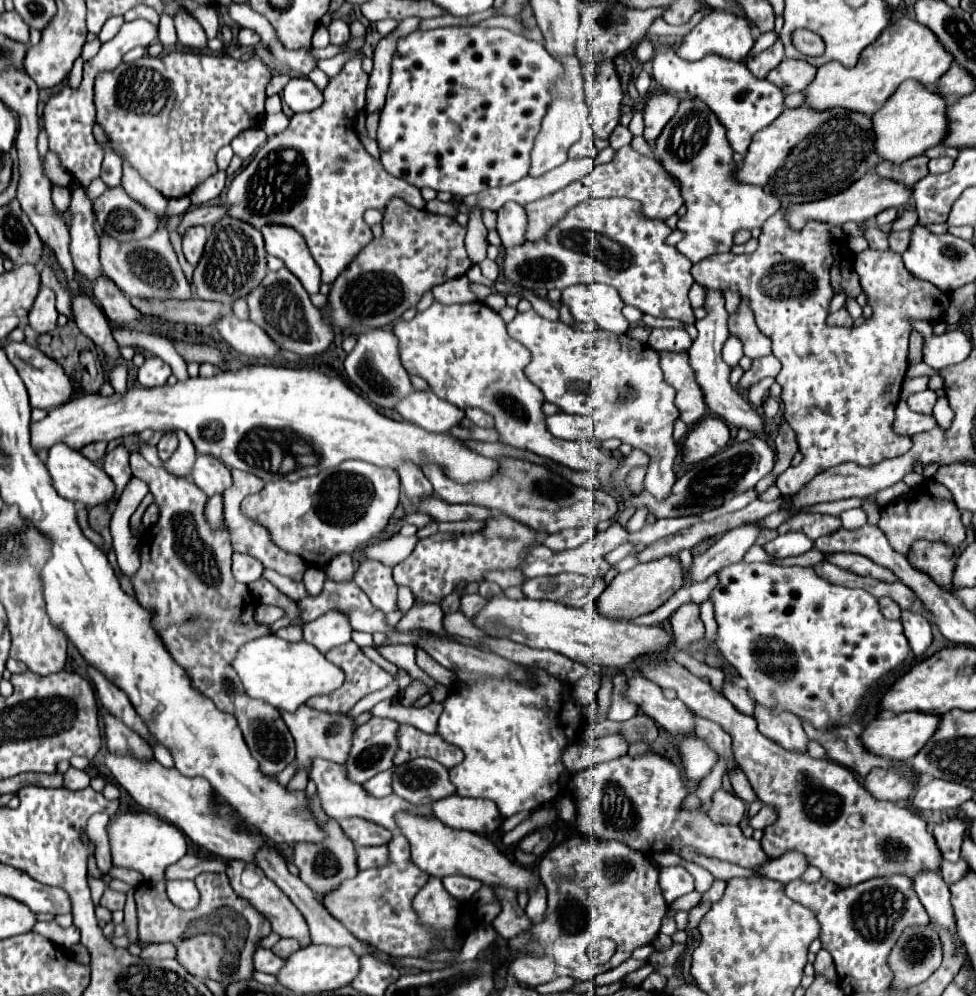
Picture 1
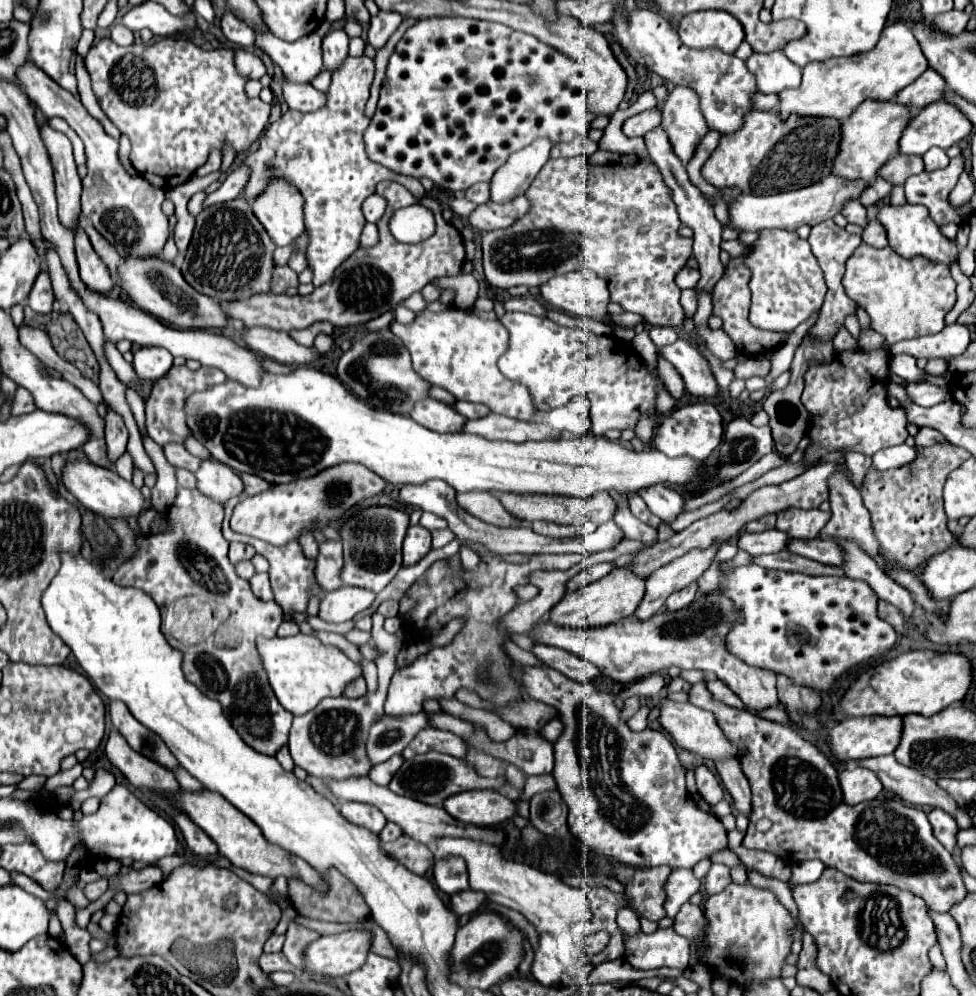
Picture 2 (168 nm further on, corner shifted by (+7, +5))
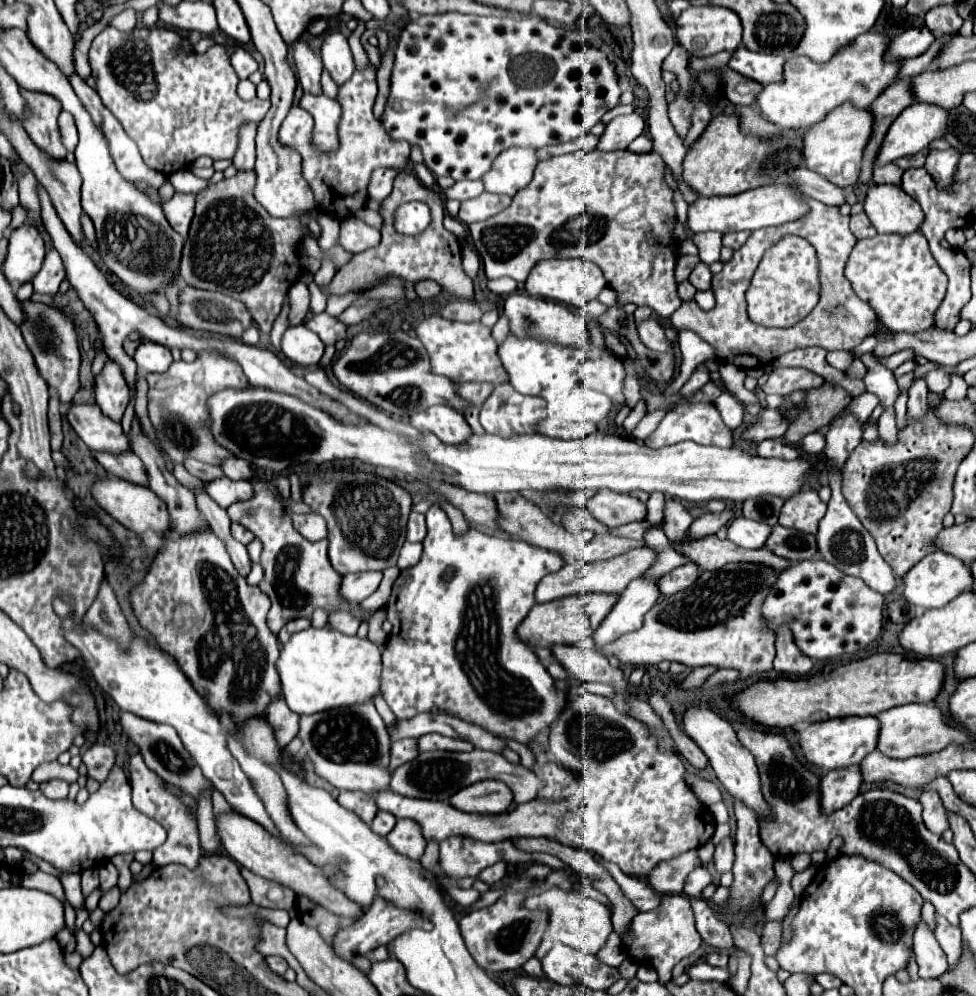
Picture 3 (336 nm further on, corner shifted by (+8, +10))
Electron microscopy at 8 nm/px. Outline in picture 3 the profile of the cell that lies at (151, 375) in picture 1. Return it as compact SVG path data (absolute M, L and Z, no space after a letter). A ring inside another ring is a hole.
M144 341L138 345L134 361L138 363L138 371L142 373L164 373L172 363L172 355L168 347L160 347L158 343Z

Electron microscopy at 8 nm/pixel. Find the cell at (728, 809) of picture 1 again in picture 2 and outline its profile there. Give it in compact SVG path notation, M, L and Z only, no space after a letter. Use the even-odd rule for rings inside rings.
M697 766L695 768L695 778L697 778L697 790L703 796L703 800L709 806L715 806L723 798L723 788L715 774L707 766Z

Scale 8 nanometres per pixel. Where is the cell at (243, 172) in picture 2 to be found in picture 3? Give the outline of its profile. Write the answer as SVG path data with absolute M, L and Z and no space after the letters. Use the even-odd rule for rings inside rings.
M252 123L244 125L240 129L240 143L238 143L238 151L236 157L232 161L232 165L238 171L254 171L254 161L256 161L256 127L252 127Z

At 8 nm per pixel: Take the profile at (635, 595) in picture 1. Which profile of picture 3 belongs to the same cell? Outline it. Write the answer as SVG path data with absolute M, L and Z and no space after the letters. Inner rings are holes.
M584 593L536 605L532 607L530 615L526 615L524 623L520 623L520 637L526 645L548 649L556 643L580 643L594 635L594 631L606 619L608 611L612 611L612 607L616 605L616 599L616 593Z

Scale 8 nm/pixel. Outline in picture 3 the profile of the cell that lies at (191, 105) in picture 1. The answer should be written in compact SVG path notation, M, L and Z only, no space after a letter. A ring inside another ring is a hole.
M108 25L92 41L90 67L102 103L136 141L144 163L166 177L186 169L202 155L208 155L214 161L232 159L238 149L240 127L244 123L260 123L270 109L270 101L262 101L258 97L252 101L242 101L236 95L238 77L230 65L224 45L214 45L208 49L208 53L198 55L190 49L184 49L182 37L166 27L134 29L130 33L122 33Z

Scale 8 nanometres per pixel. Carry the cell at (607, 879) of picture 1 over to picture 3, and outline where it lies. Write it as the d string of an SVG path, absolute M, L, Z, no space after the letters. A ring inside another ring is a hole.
M686 851L684 855L678 855L676 859L660 861L646 877L648 885L660 893L660 895L680 895L684 879L688 877L688 871L700 867L700 859L696 851Z

